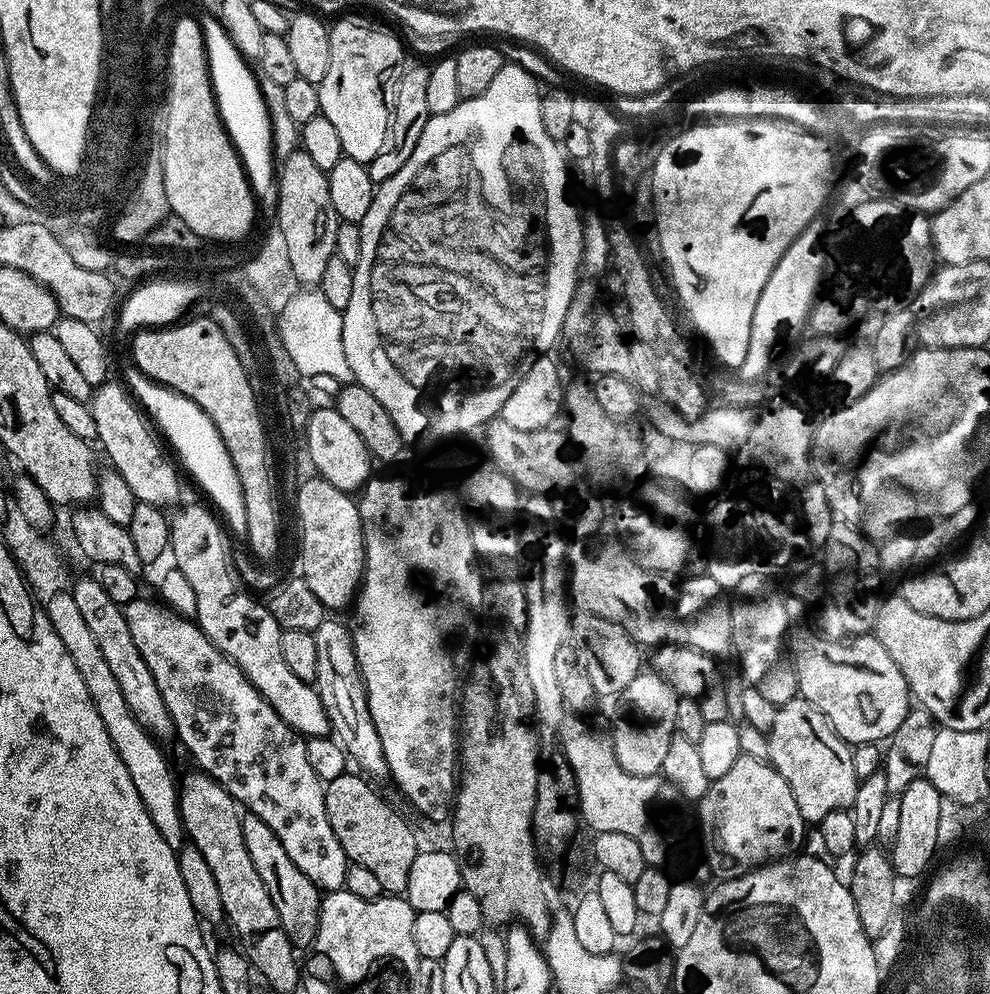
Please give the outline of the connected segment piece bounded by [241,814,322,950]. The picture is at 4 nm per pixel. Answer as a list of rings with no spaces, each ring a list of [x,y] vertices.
[[[251,814],[245,815],[241,826],[246,851],[270,892],[271,901],[274,902],[281,919],[282,930],[286,932],[293,946],[300,950],[307,949],[318,934],[321,889],[317,888],[314,882],[310,882],[310,878],[306,878],[306,874],[302,874],[302,870],[298,870],[294,862],[290,862],[290,854],[286,854],[286,850],[282,850],[282,842],[278,842],[278,834],[274,834],[274,830],[270,830],[270,826],[262,822],[262,818]]]

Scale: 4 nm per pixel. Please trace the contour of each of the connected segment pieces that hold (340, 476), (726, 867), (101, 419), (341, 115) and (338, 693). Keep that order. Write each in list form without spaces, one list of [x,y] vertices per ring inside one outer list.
[[[313,407],[309,424],[302,431],[302,437],[303,447],[308,448],[310,457],[313,458],[313,469],[323,480],[338,486],[338,490],[349,494],[359,493],[373,475],[374,461],[368,453],[366,442],[362,442],[354,426],[350,426],[350,422],[346,422],[346,418],[342,418],[342,414],[338,414],[335,407]]]
[[[740,755],[738,762],[734,762],[734,767],[727,774],[709,783],[706,794],[698,801],[698,808],[700,832],[704,835],[704,852],[708,855],[708,864],[717,876],[717,881],[736,880],[753,868],[761,867],[765,861],[775,862],[788,858],[803,849],[806,822],[798,810],[798,802],[794,802],[794,794],[790,786],[786,786],[786,778],[782,778],[782,774],[778,774],[765,761]]]
[[[112,383],[97,384],[92,390],[90,409],[97,427],[95,439],[104,447],[105,454],[112,459],[109,460],[111,467],[115,468],[118,474],[122,474],[122,478],[126,478],[126,486],[130,486],[139,503],[175,505],[175,500],[180,496],[180,480],[156,441],[158,436],[149,417],[141,411],[123,383]]]
[[[345,15],[343,18],[337,19],[330,28],[330,66],[326,70],[326,78],[322,78],[322,82],[318,85],[320,90],[320,115],[330,118],[334,131],[338,134],[338,139],[342,141],[342,150],[344,155],[350,157],[354,162],[367,165],[374,158],[374,154],[378,154],[382,150],[382,142],[386,142],[386,130],[392,121],[392,107],[394,106],[394,94],[398,90],[398,82],[400,81],[400,73],[405,67],[404,48],[400,45],[400,40],[392,32],[387,32],[384,28],[375,28],[372,24],[367,24],[360,16]]]
[[[325,618],[316,628],[314,635],[316,637],[316,645],[318,646],[318,674],[316,675],[314,684],[322,698],[322,706],[328,715],[328,722],[335,739],[344,745],[344,751],[348,753],[351,763],[353,765],[357,764],[361,768],[357,769],[365,777],[387,777],[388,763],[386,762],[386,754],[382,754],[382,742],[378,739],[378,730],[374,730],[374,722],[370,718],[368,695],[364,689],[364,680],[360,676],[360,667],[356,661],[356,651],[352,645],[352,633],[349,625],[345,621],[343,624],[340,620]]]

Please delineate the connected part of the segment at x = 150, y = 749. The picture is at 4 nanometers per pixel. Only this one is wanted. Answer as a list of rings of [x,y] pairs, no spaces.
[[[63,590],[54,594],[48,603],[43,605],[42,611],[50,618],[54,634],[62,638],[62,646],[66,646],[70,658],[74,658],[74,666],[78,666],[78,674],[82,674],[82,682],[86,682],[86,690],[94,702],[94,710],[98,710],[98,718],[102,718],[102,726],[106,726],[106,734],[110,734],[110,742],[114,742],[114,750],[118,750],[118,758],[122,758],[122,766],[130,770],[130,782],[134,782],[134,790],[138,790],[138,798],[142,798],[142,806],[146,806],[150,822],[158,826],[158,834],[166,838],[170,847],[177,850],[183,848],[186,835],[180,817],[177,777],[172,777],[172,768],[168,765],[163,750],[159,748],[161,745],[130,714],[130,706],[126,706],[126,698],[122,698],[118,681],[110,671],[101,648],[94,643],[71,591]]]

